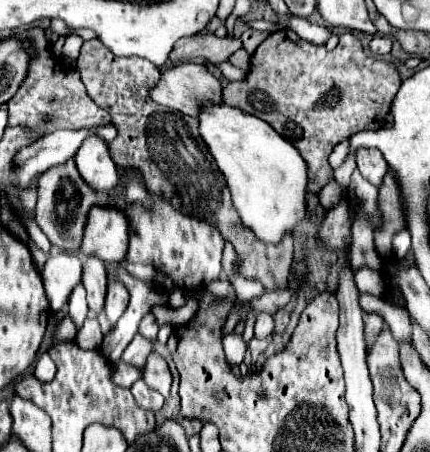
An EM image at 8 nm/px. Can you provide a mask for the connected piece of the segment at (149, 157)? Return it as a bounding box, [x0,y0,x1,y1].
[77,40,293,290]

